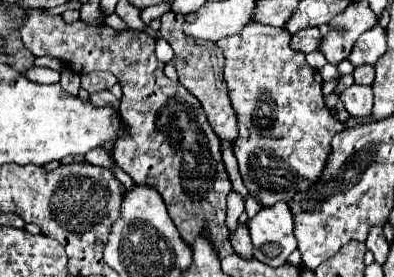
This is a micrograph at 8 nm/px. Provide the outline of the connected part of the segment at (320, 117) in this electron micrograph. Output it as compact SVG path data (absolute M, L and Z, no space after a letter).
M252 22L252 26L246 26L240 34L220 40L218 46L224 50L226 56L224 78L228 82L232 106L240 118L240 136L234 144L234 156L238 160L240 176L248 192L262 206L272 206L280 200L290 202L298 190L320 182L332 154L330 142L336 134L344 130L344 124L338 122L332 110L324 104L324 80L318 70L308 66L302 52L290 48L290 34L282 28L276 30L274 26Z

